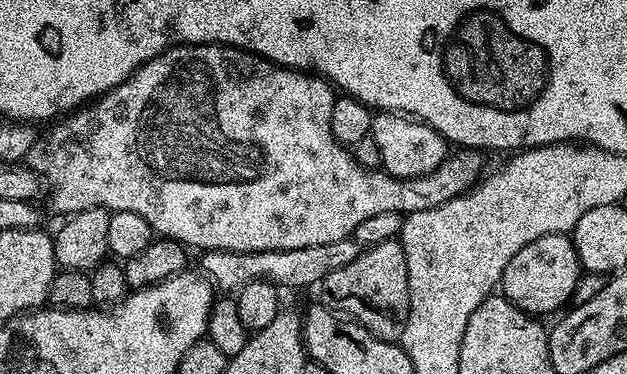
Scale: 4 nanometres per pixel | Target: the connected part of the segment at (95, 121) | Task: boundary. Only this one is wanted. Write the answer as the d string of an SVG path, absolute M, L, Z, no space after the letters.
M184 43L170 47L143 67L136 68L120 85L59 118L51 126L55 126L51 131L46 131L43 135L41 132L35 138L24 163L41 177L43 184L48 188L48 195L50 191L51 209L59 211L62 217L75 215L77 211L89 207L104 207L111 213L140 213L140 217L144 217L144 221L152 225L155 236L174 239L190 249L202 247L203 252L287 251L308 249L312 245L329 245L331 241L351 238L356 225L360 225L360 221L368 221L368 217L376 217L380 213L423 211L436 205L444 205L446 201L452 201L457 195L471 190L483 174L483 156L474 149L462 149L454 153L458 155L451 154L432 173L415 179L397 179L381 169L364 169L343 144L334 142L332 105L335 98L335 88L329 79L323 79L321 75L295 71L293 67L282 67L262 58L261 55L255 55L252 51L244 51L240 47L227 47L224 43Z

